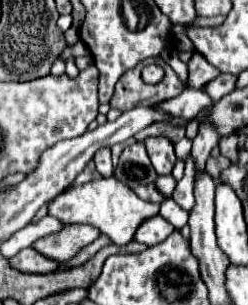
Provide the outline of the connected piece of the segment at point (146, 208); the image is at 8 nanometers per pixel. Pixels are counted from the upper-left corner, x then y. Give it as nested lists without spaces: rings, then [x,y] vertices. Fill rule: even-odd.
[[[112,178],[92,180],[82,186],[70,186],[64,194],[48,202],[48,214],[68,224],[90,224],[96,226],[104,236],[108,236],[116,246],[124,246],[134,238],[136,228],[150,216],[158,214],[160,204],[146,202],[134,194],[132,188]]]

